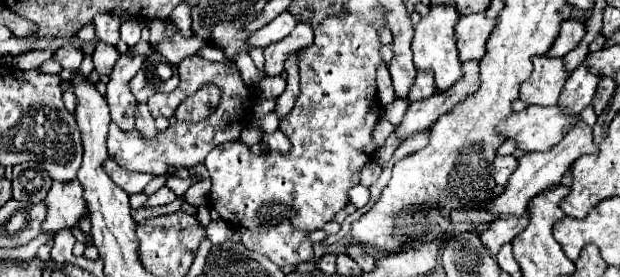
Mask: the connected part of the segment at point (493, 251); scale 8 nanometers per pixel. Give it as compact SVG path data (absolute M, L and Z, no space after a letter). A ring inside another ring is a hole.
M526 213L522 217L510 217L510 215L504 215L502 219L496 219L482 235L480 235L480 241L486 249L490 249L490 255L496 257L500 247L508 241L512 241L516 235L520 235L520 231L524 231L528 219L526 219Z

